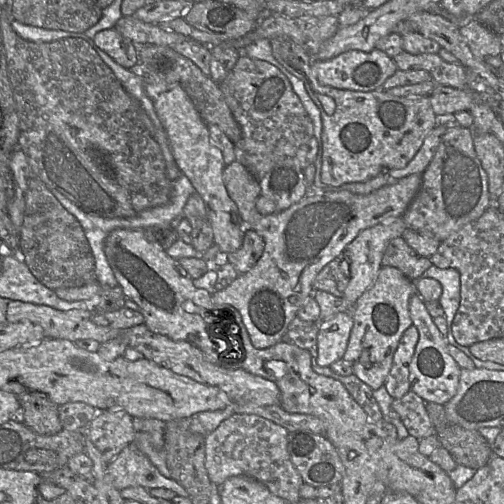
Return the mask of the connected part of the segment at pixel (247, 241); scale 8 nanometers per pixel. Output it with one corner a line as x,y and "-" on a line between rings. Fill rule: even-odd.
245,226
240,248
222,256
222,259
230,263
239,274
243,274
255,265
263,250
263,238
255,230

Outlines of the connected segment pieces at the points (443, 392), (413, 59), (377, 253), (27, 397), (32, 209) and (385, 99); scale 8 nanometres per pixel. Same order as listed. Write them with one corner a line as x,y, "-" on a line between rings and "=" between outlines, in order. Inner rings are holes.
415,293
409,300
412,325
417,328
419,333
415,352
410,363
410,390
420,396
425,402
444,405
458,391
461,368
448,353
448,342
433,323
433,318
428,313
424,302
418,293
=
402,51
393,61
402,71
426,71
437,86
456,89
469,89
466,82
466,69
461,64
445,62
438,54
413,55
=
397,217
361,231
358,236
346,246
339,259
344,258
348,261
349,265
348,283
342,297
349,304
350,309
353,308
358,298
374,283
382,268
381,261
387,244
390,240
401,237
406,229
407,226
402,217
=
27,391
19,394
18,400
24,411
24,424
38,434
54,435
62,430
59,406
45,393
=
33,175
28,181
23,224
19,232
19,255
32,275
53,291
80,287
96,280
94,258
82,227
46,185
=
286,36
271,38
269,42
274,58
303,82
307,93
320,111
322,120
321,181
328,187
363,182
377,176
383,170
405,167
415,157
428,134
440,122
428,96
397,97
389,95
383,90
358,92
321,85
311,68
313,57
300,45

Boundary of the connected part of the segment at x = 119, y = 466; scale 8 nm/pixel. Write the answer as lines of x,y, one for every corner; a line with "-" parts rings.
133,444
125,447
107,466
109,483
119,491
127,487
169,489
177,496
189,497
172,478
164,477
150,459

